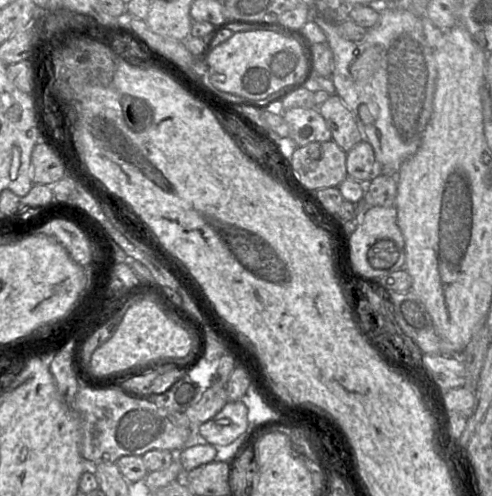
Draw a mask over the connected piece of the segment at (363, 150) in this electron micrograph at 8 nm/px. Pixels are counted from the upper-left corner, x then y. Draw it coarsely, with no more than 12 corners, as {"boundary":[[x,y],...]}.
{"boundary":[[370,143],[347,152],[348,176],[363,184],[376,175]]}

